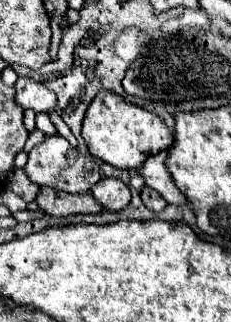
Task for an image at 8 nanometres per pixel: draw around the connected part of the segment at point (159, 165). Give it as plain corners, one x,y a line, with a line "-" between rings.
167,151
159,153
159,155
153,155
151,159
147,159
147,163
139,169
139,173
145,177
145,183
147,187
155,189
159,195
163,195
167,199
167,203
173,203
173,205
185,205
187,203
187,197
177,189
167,165
165,165
165,159
167,159

